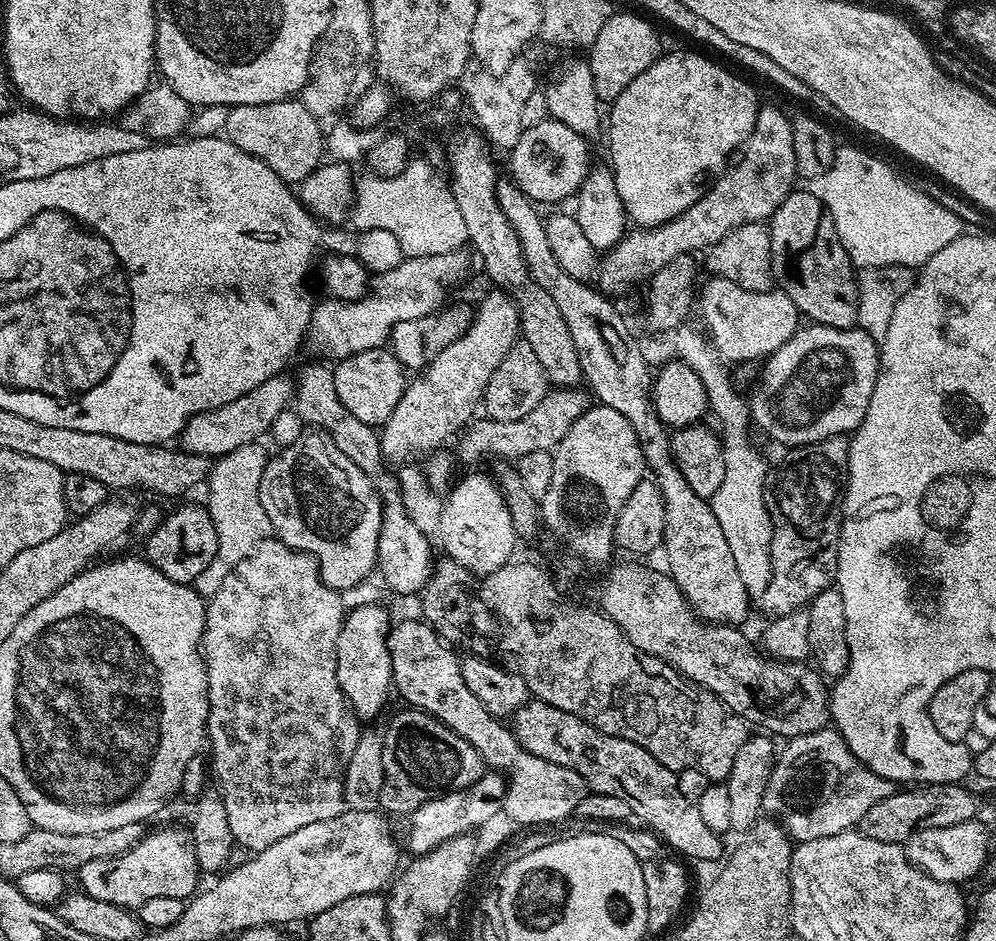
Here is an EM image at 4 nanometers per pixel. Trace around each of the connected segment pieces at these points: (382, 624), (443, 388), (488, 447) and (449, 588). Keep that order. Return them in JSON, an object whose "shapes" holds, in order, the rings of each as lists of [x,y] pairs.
{"shapes":[[[[360,604],[349,611],[338,634],[336,647],[336,677],[342,694],[352,705],[352,711],[361,721],[367,722],[384,708],[388,691],[394,688],[392,659],[388,653],[388,612],[380,604]]],[[[492,290],[481,302],[480,309],[475,309],[471,326],[419,373],[421,382],[432,392],[426,393],[417,404],[408,404],[407,399],[398,402],[382,432],[385,457],[397,456],[404,460],[423,448],[431,449],[432,440],[440,436],[436,428],[448,428],[453,424],[457,430],[463,429],[477,415],[486,386],[490,378],[494,378],[494,370],[498,370],[509,350],[516,347],[519,336],[520,311],[512,297],[506,292]]],[[[553,387],[544,393],[542,402],[530,410],[530,414],[522,414],[522,418],[513,420],[493,420],[476,418],[463,429],[464,437],[460,440],[460,456],[466,463],[472,464],[483,456],[500,456],[506,462],[515,462],[522,454],[531,454],[533,450],[552,452],[566,438],[570,426],[578,422],[583,412],[590,407],[590,396],[587,391],[579,392],[579,387]]],[[[451,558],[437,559],[432,569],[432,576],[423,592],[419,593],[423,619],[431,624],[441,641],[449,640],[452,644],[465,644],[473,656],[491,657],[492,651],[501,647],[504,638],[504,626],[500,623],[492,607],[482,602],[476,573],[466,570]]]]}

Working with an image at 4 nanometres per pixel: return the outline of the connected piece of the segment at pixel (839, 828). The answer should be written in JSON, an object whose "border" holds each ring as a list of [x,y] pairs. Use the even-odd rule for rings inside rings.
{"border":[[[833,727],[791,737],[785,744],[772,767],[770,782],[766,782],[762,810],[767,817],[783,825],[785,832],[797,843],[817,841],[818,838],[833,837],[834,834],[855,829],[870,806],[882,802],[882,798],[890,798],[894,791],[892,781],[874,774],[861,763]]]}

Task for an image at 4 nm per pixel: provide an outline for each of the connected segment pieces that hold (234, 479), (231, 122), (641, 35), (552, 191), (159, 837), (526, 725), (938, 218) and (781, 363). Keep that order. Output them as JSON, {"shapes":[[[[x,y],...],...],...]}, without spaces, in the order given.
{"shapes":[[[[257,442],[230,450],[230,454],[219,457],[213,463],[208,474],[206,507],[214,522],[214,530],[218,530],[218,554],[214,554],[214,562],[210,562],[210,566],[206,566],[196,579],[194,587],[202,597],[211,598],[218,594],[218,586],[222,586],[226,574],[230,574],[230,570],[234,570],[234,566],[246,559],[263,540],[269,539],[272,532],[272,523],[270,518],[266,518],[266,510],[262,510],[260,501],[262,474],[270,459],[270,452],[262,445]]],[[[289,98],[270,102],[269,104],[237,104],[228,108],[228,117],[223,135],[226,139],[238,146],[238,150],[246,150],[254,158],[266,162],[278,178],[282,178],[289,186],[299,185],[314,169],[320,167],[326,156],[326,132],[320,129],[316,116],[304,104],[299,104],[299,99]]],[[[632,12],[609,15],[606,26],[602,26],[598,38],[594,38],[592,47],[587,49],[586,59],[593,75],[594,90],[601,102],[616,100],[618,94],[622,94],[622,90],[642,74],[642,70],[649,68],[662,55],[662,36],[656,33],[657,25],[651,19]]],[[[549,118],[538,122],[538,126],[525,128],[520,141],[510,150],[511,179],[528,195],[529,200],[541,205],[556,204],[567,196],[568,199],[575,197],[590,171],[588,146],[587,139],[558,120]]],[[[164,828],[161,832],[149,831],[144,839],[124,856],[118,858],[98,858],[98,862],[86,862],[78,873],[79,887],[90,898],[99,898],[101,902],[114,902],[114,906],[122,906],[129,910],[138,910],[150,898],[176,898],[187,901],[196,895],[202,873],[196,864],[196,851],[192,849],[192,842],[187,831],[180,828]]],[[[535,698],[514,713],[510,724],[520,747],[530,755],[574,770],[593,793],[622,798],[630,806],[633,817],[644,814],[644,756],[647,752],[642,746],[600,732],[582,718]]],[[[837,147],[830,170],[810,181],[810,191],[824,203],[824,209],[830,214],[838,230],[838,238],[842,246],[846,246],[846,254],[857,269],[870,266],[906,266],[913,270],[919,269],[927,260],[934,258],[934,254],[938,254],[942,246],[950,246],[950,242],[957,240],[965,231],[958,213],[939,204],[934,197],[911,188],[890,165],[883,164],[878,157],[871,156],[860,148]]],[[[809,323],[797,328],[762,367],[760,381],[750,395],[751,423],[780,444],[817,444],[831,436],[855,433],[860,427],[880,373],[880,349],[859,326],[831,328]]]]}

